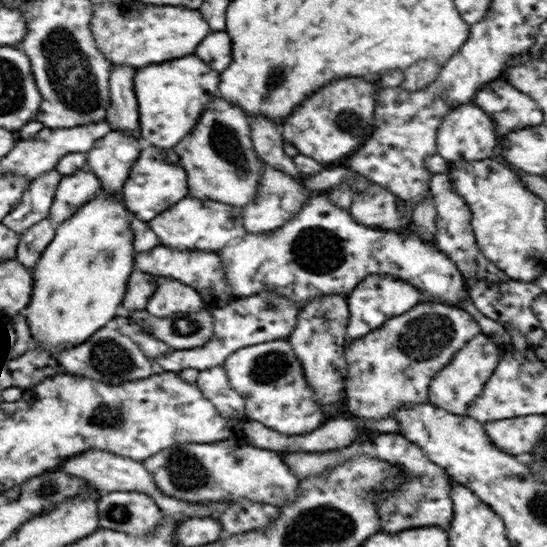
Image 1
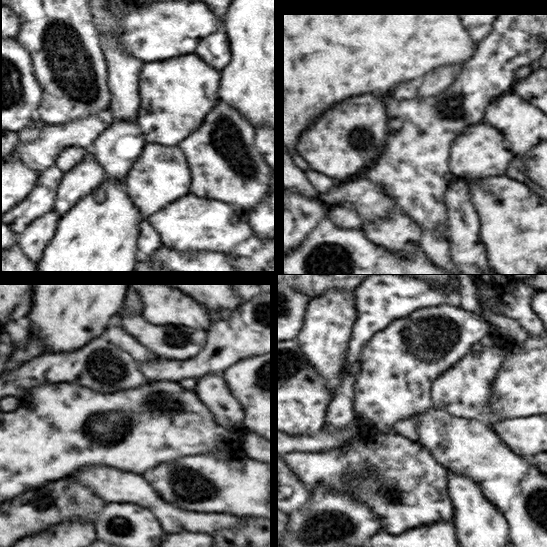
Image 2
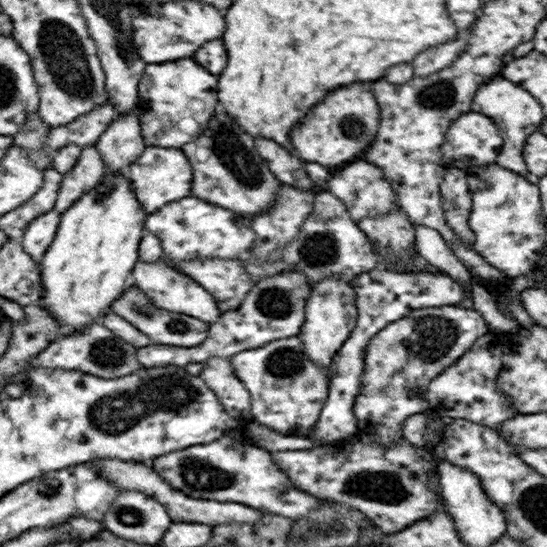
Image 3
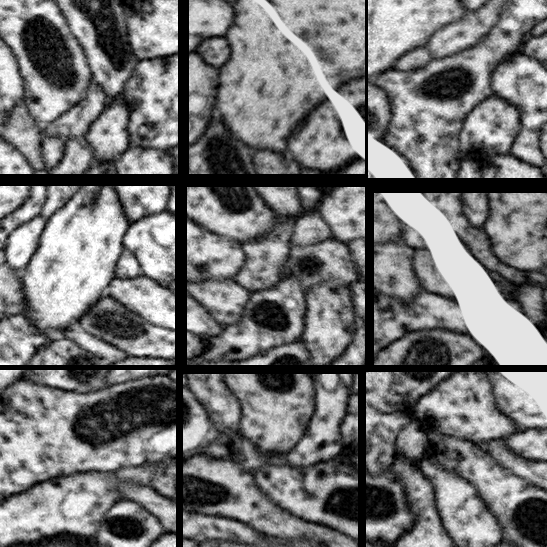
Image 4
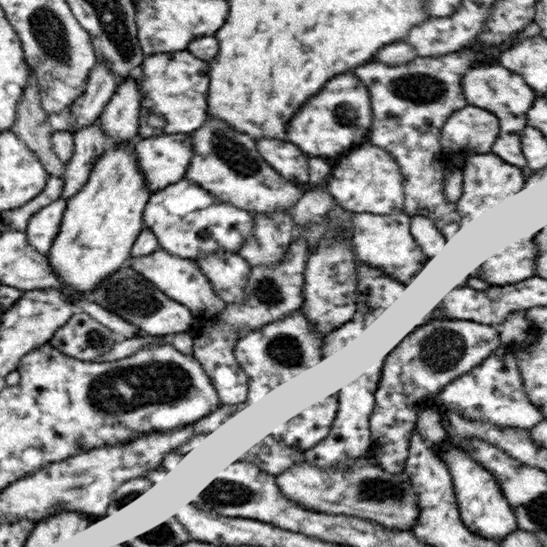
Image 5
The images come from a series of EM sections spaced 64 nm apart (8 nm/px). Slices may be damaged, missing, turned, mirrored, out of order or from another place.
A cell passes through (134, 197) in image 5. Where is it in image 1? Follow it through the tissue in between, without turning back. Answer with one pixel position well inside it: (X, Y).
(80, 283)

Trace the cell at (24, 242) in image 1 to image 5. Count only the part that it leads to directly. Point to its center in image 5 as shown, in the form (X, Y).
(42, 229)

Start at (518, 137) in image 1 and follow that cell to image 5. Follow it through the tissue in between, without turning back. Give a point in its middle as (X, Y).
(537, 149)

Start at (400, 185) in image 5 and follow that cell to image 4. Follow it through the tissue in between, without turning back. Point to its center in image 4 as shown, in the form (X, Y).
(358, 209)

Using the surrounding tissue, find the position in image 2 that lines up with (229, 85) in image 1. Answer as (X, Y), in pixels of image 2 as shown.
(230, 82)

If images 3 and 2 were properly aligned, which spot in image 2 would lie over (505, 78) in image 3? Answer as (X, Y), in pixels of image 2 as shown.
(515, 92)

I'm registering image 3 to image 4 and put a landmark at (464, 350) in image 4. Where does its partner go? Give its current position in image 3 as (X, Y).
(473, 325)

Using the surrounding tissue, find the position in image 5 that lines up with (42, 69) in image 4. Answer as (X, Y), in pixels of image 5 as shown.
(48, 56)

